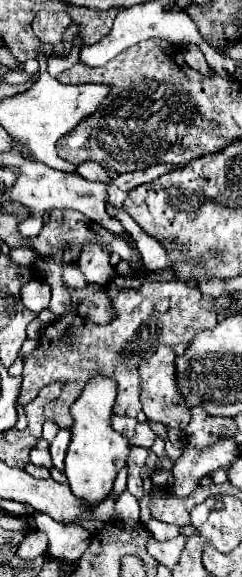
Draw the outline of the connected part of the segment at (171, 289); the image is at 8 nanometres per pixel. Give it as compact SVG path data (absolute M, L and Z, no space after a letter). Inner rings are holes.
M117 276L117 278L113 278L107 284L107 296L109 296L111 306L113 306L113 320L109 324L105 324L105 326L93 324L91 320L79 318L77 314L69 314L71 320L67 320L67 316L63 316L63 318L59 318L57 328L55 328L55 322L53 322L41 332L39 346L25 358L19 402L25 406L25 404L29 404L35 398L35 394L43 386L53 384L53 382L63 382L61 396L55 402L45 406L45 418L47 420L55 420L63 428L69 428L73 424L73 416L71 416L69 408L79 398L79 394L85 388L85 384L91 378L95 378L95 376L107 376L107 378L117 382L117 398L115 398L113 412L119 414L119 416L137 418L137 414L141 412L141 400L139 400L141 382L139 382L139 370L137 370L139 362L143 358L153 356L157 346L175 346L175 344L181 344L181 342L191 342L195 334L199 334L199 332L203 332L207 328L213 328L217 324L217 312L205 310L201 306L201 292L197 288L191 290L186 283L179 280L155 281L151 280L149 276L147 278L123 278L123 276ZM161 298L169 298L171 300L171 308L165 314L159 314L159 312L153 310L153 304L157 300L161 300Z

